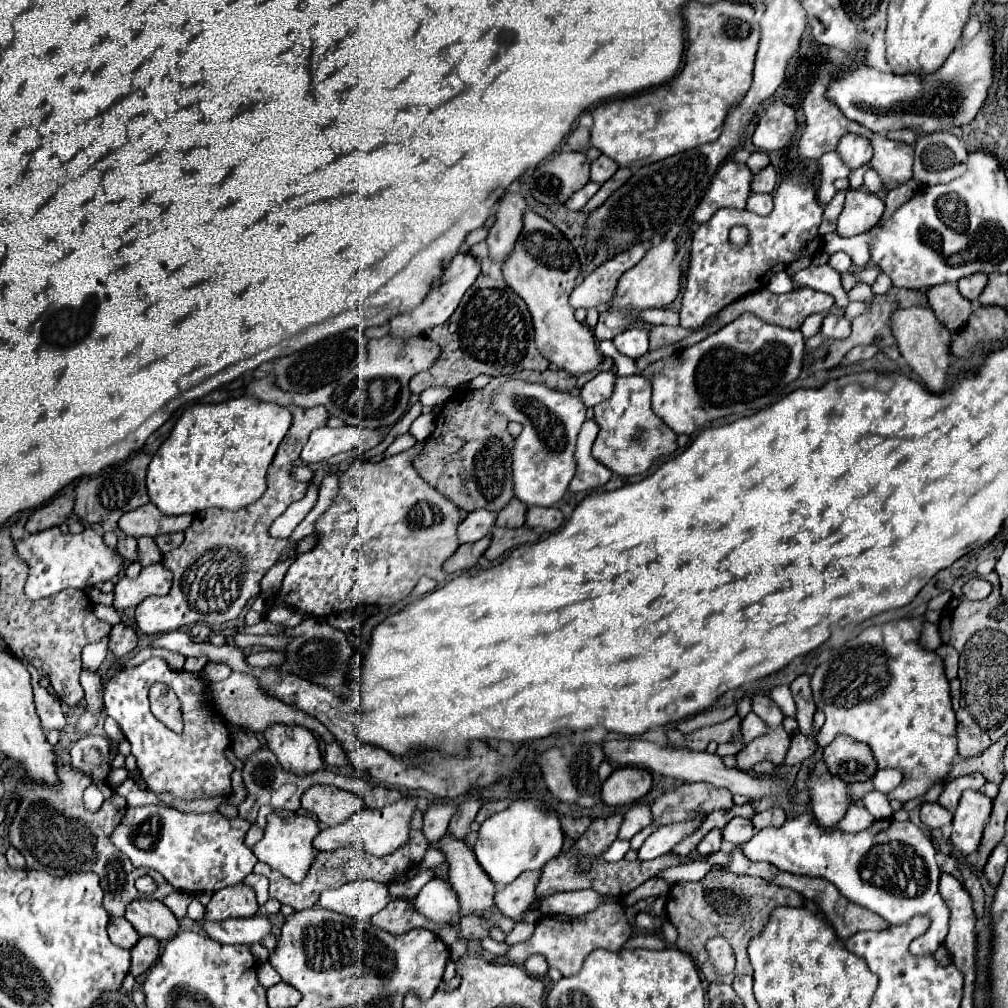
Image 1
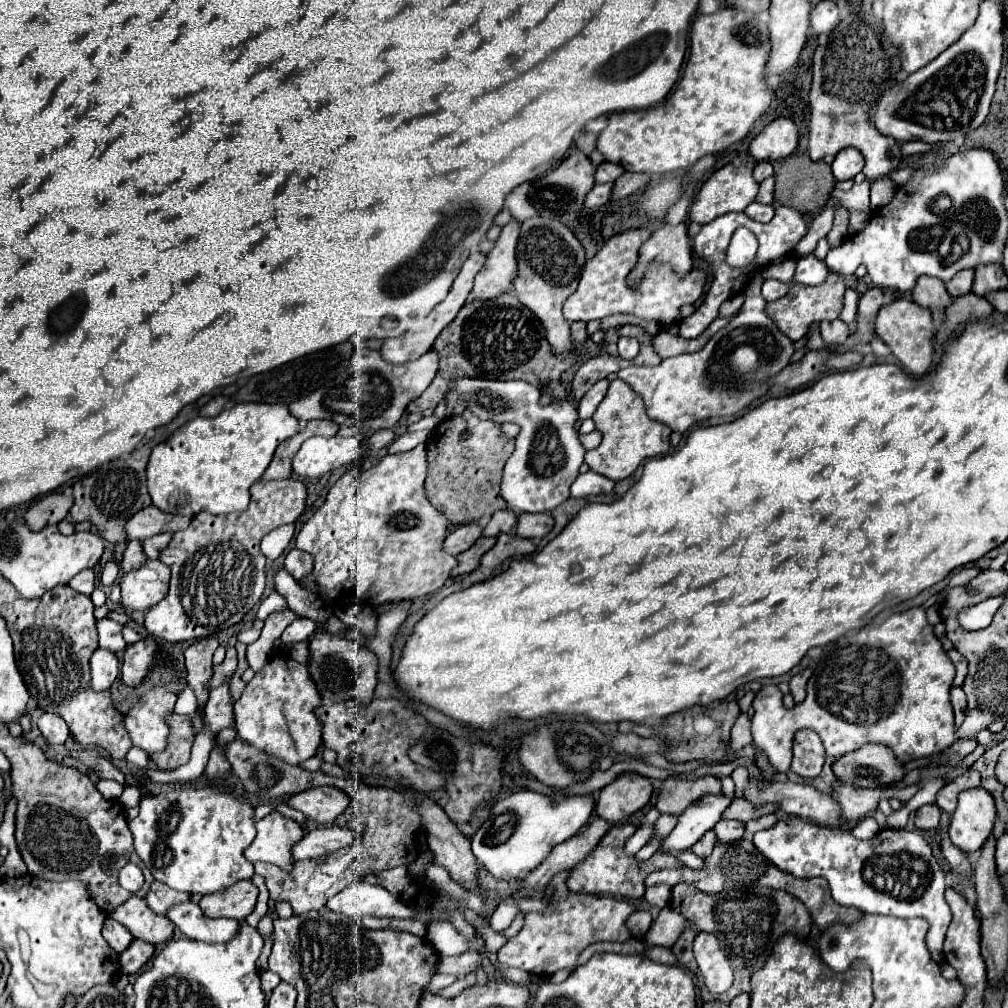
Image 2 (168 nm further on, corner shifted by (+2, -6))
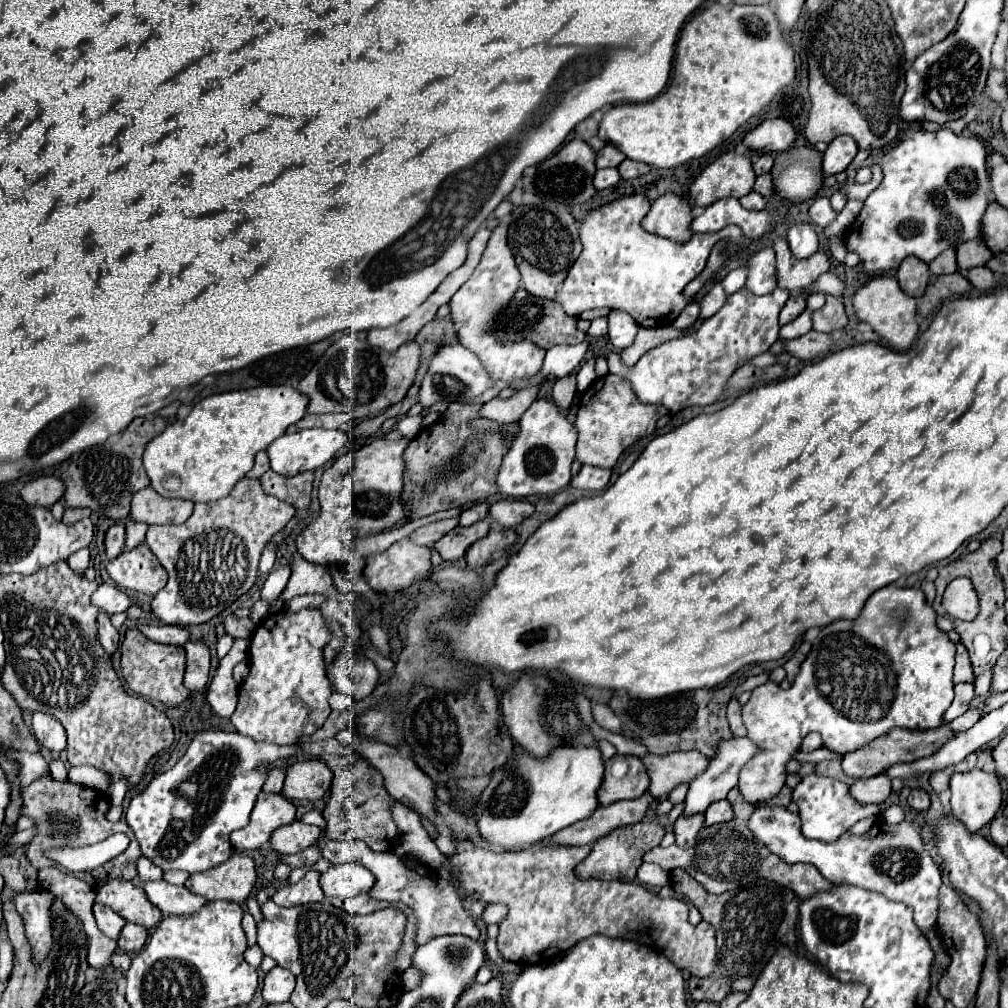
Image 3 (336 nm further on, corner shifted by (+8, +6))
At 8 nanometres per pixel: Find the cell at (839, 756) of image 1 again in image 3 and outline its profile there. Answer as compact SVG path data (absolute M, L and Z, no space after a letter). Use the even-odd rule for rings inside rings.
M939 726L939 728L933 728L933 730L903 730L903 728L897 728L897 730L891 730L885 738L877 738L871 744L863 746L861 750L843 754L843 770L851 778L871 778L871 776L883 774L893 764L915 762L917 758L925 758L925 756L935 754L953 736L955 736L955 732L949 730L947 726Z

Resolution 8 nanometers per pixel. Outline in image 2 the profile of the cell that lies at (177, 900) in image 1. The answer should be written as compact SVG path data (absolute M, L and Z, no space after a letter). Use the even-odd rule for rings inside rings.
M153 882L151 886L151 892L149 896L145 898L147 904L157 912L157 914L167 914L165 910L171 908L171 904L179 904L179 902L187 902L191 896L189 894L183 894L183 892L177 892L177 890L171 890L169 886L165 886L163 882Z

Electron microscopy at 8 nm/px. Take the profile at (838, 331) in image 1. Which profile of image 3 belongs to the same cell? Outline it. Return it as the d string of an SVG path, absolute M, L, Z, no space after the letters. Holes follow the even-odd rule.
M825 296L825 306L815 310L811 320L813 320L813 330L817 330L817 332L831 332L835 328L845 328L847 314L845 314L845 306L843 306L843 298Z

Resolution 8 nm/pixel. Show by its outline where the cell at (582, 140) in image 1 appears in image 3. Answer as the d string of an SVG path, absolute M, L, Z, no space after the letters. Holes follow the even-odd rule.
M587 118L587 120L583 120L583 122L579 122L579 124L575 126L575 134L577 134L579 138L583 138L583 140L589 140L591 136L597 134L597 128L599 128L599 124L597 124L593 118Z

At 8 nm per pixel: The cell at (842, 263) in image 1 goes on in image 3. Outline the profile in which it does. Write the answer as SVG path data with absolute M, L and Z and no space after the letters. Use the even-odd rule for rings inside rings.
M941 126L937 132L927 132L923 128L905 130L901 142L887 150L877 162L883 170L883 182L869 194L863 212L859 212L857 220L853 222L853 228L847 234L847 250L861 256L867 272L879 274L899 268L907 256L917 256L923 262L931 262L943 250L981 236L981 218L991 200L985 156L985 148L977 138L957 136L945 126Z

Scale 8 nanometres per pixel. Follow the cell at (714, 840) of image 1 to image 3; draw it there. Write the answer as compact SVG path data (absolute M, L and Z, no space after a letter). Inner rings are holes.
M693 814L693 816L679 816L675 822L675 836L677 836L677 846L689 848L697 840L699 830L703 828L703 814Z

